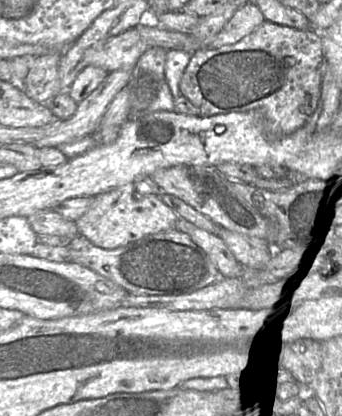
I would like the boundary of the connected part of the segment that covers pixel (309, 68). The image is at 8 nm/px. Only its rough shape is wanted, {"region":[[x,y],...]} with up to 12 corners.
{"region":[[265,20],[195,51],[199,116],[257,112],[272,137],[320,101],[319,33]]}

